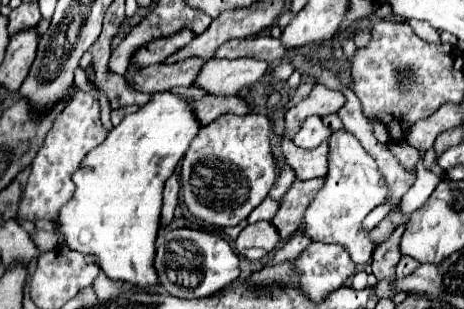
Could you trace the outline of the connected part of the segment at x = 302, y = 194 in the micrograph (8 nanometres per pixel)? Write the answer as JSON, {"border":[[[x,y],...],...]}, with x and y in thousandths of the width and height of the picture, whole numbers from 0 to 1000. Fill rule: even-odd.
{"border":[[[638,579],[629,592],[625,618],[616,618],[608,650],[599,657],[603,670],[599,670],[595,696],[582,709],[582,722],[595,735],[595,748],[608,773],[621,773],[638,754],[668,644],[677,644],[677,631],[694,605],[694,592],[698,592],[698,579],[668,579],[668,586]]]}

